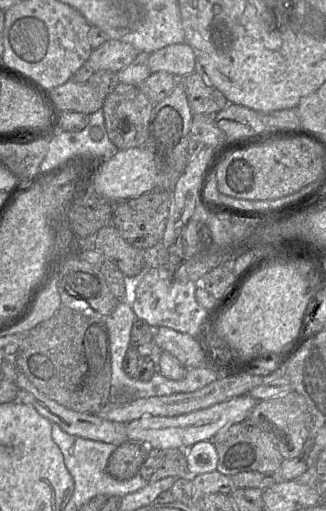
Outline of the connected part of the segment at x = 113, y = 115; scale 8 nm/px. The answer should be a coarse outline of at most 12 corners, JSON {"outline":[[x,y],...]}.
{"outline":[[122,82],[104,97],[119,150],[146,146],[153,105]]}

